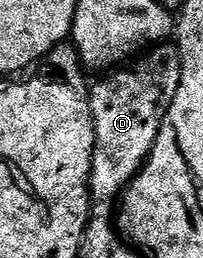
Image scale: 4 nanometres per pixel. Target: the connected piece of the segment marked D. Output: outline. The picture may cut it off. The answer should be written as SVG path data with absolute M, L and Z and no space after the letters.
M161 42L149 47L146 55L148 57L137 64L129 63L119 70L101 75L104 77L91 85L88 101L92 120L96 124L96 139L100 141L100 152L144 152L144 148L152 148L158 138L160 124L174 102L174 94L180 85L180 50L175 43Z

